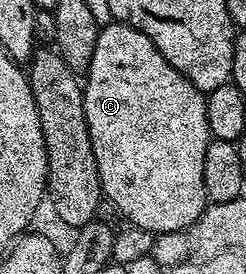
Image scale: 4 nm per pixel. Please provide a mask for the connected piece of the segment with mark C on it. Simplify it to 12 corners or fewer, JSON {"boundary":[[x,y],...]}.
{"boundary":[[110,21],[83,78],[101,192],[199,220],[206,95]]}

